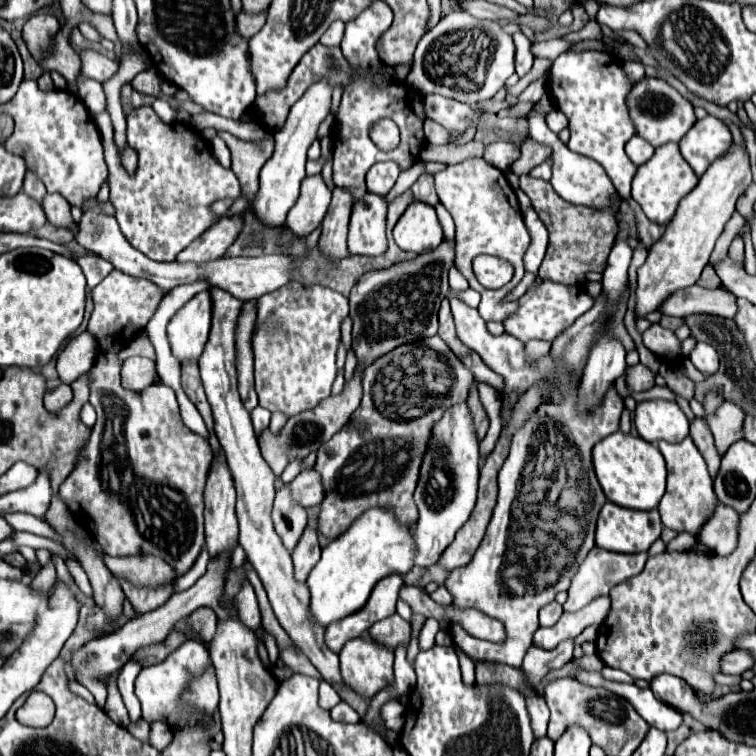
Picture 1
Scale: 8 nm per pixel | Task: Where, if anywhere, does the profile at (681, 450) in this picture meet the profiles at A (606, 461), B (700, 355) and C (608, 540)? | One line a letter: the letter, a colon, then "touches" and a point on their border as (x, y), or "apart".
A: touches (665, 474)
B: apart
C: touches (659, 516)

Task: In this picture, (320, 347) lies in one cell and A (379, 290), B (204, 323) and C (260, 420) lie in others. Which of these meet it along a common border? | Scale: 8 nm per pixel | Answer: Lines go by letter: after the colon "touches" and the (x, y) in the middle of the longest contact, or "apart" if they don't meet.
A: touches (348, 305)
B: apart
C: touches (265, 408)

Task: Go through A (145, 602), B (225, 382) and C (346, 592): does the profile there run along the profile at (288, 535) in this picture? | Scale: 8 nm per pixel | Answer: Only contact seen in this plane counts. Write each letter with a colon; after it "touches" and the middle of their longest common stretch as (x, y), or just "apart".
A: apart
B: touches (273, 523)
C: apart

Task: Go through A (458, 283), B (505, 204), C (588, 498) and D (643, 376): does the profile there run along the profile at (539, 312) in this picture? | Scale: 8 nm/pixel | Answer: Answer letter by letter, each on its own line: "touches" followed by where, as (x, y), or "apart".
A: apart
B: touches (511, 312)
C: touches (514, 337)
D: apart

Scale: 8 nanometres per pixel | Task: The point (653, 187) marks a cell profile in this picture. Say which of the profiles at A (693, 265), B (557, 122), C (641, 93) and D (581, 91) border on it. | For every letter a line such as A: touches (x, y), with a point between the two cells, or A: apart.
A: touches (680, 201)
B: apart
C: touches (666, 143)
D: touches (631, 181)

